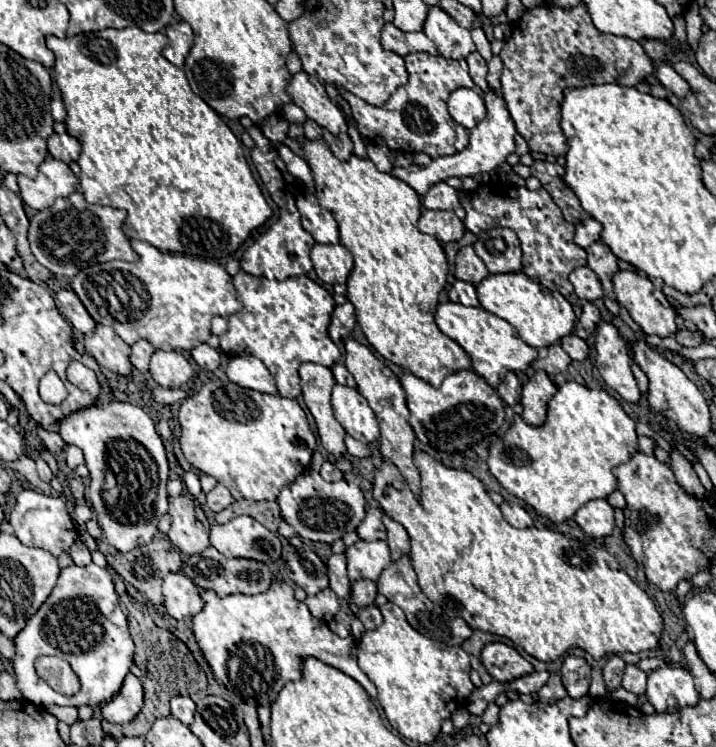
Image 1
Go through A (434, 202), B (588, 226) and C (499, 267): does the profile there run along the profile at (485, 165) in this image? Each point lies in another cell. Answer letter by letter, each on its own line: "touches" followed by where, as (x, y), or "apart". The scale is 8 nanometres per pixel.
A: touches (433, 185)
B: apart
C: apart

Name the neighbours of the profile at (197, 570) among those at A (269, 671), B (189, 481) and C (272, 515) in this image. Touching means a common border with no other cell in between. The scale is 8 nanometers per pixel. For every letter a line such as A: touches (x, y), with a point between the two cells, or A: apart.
A: touches (237, 593)
B: apart
C: apart

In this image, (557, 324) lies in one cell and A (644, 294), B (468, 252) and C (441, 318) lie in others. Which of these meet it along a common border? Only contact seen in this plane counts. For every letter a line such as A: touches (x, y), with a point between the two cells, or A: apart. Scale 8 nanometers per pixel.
A: apart
B: touches (482, 279)
C: touches (511, 325)

